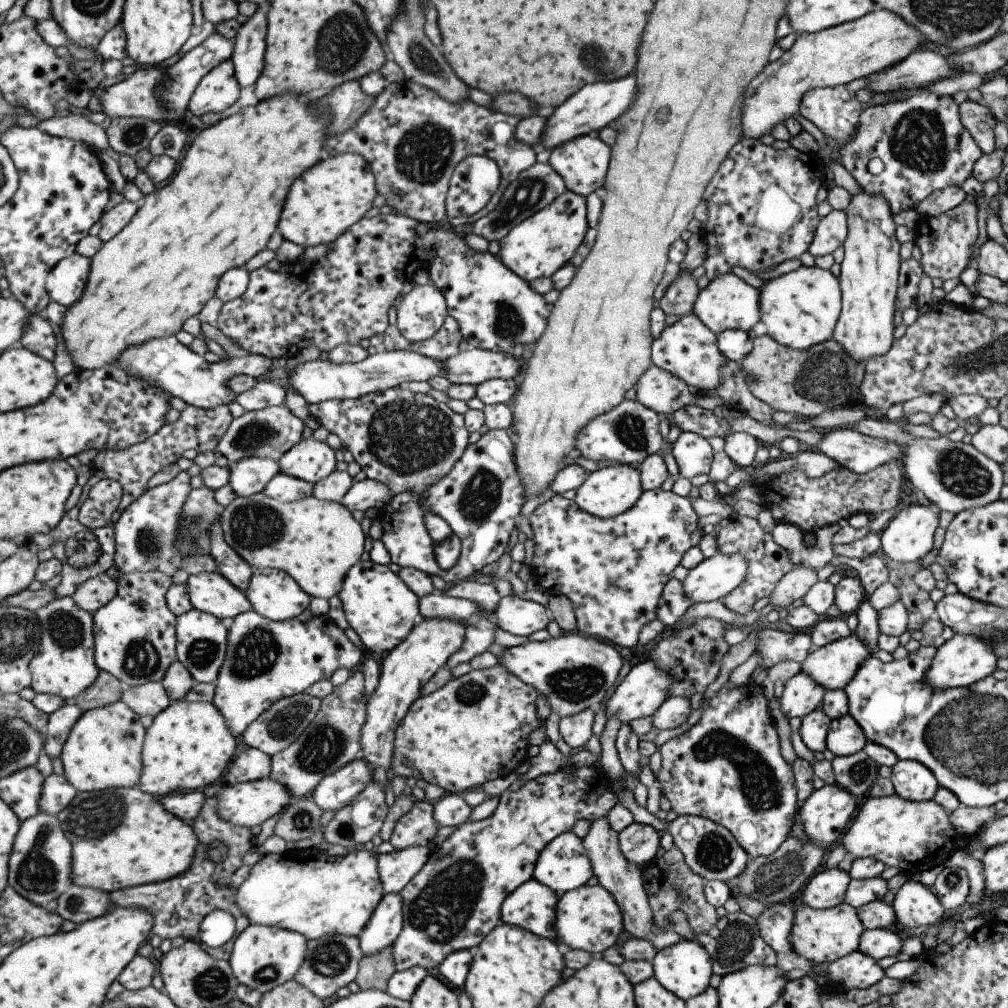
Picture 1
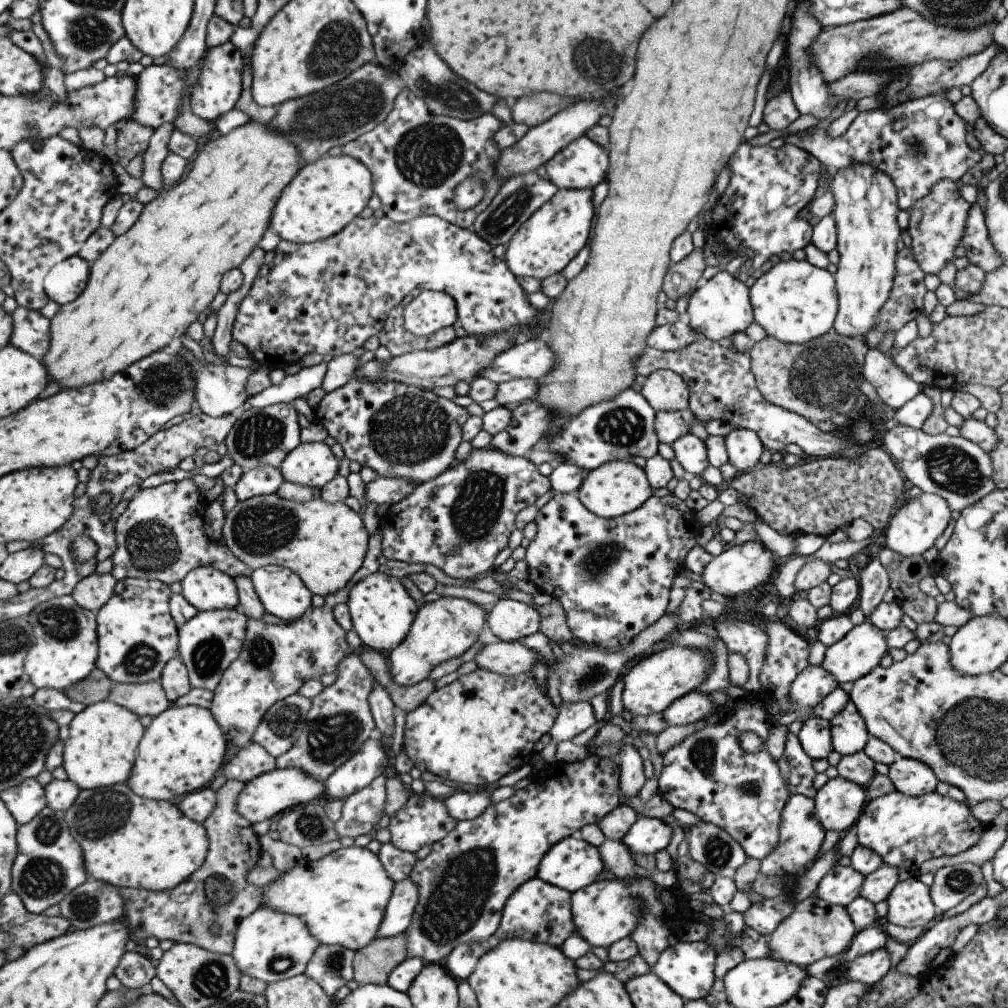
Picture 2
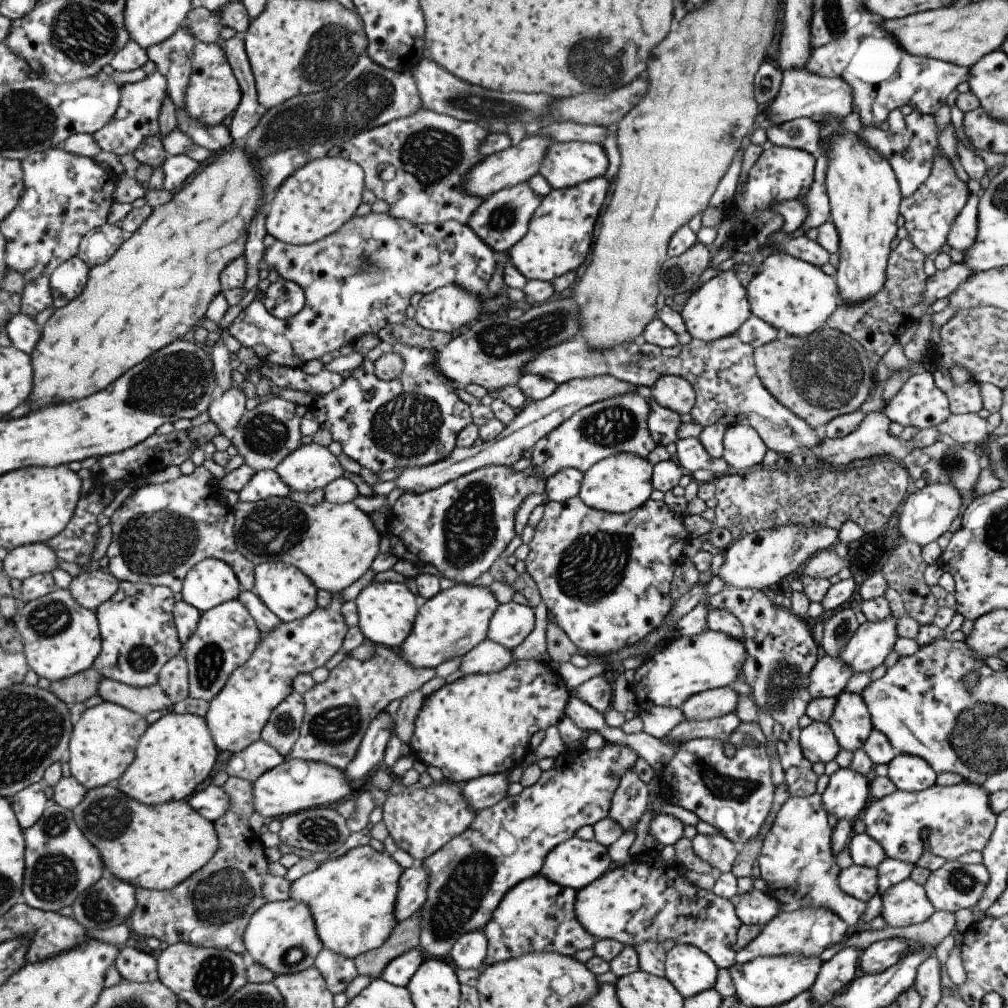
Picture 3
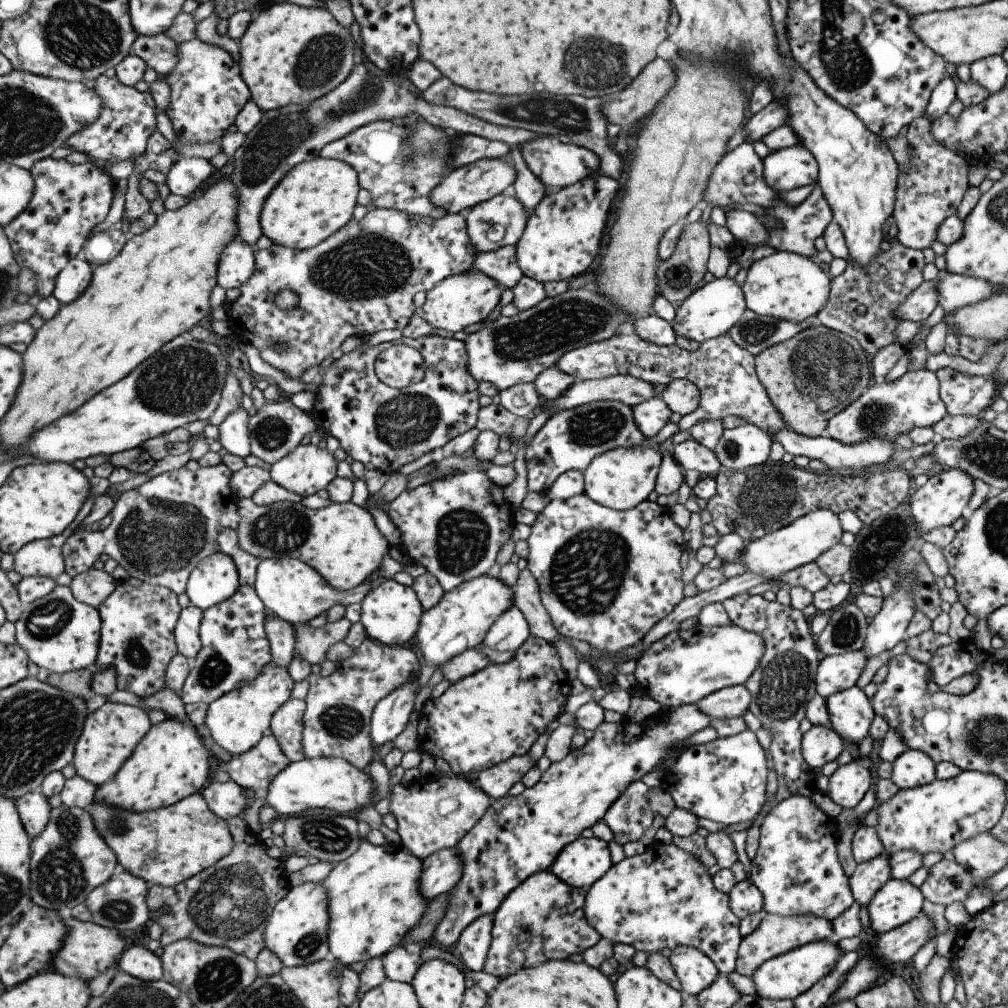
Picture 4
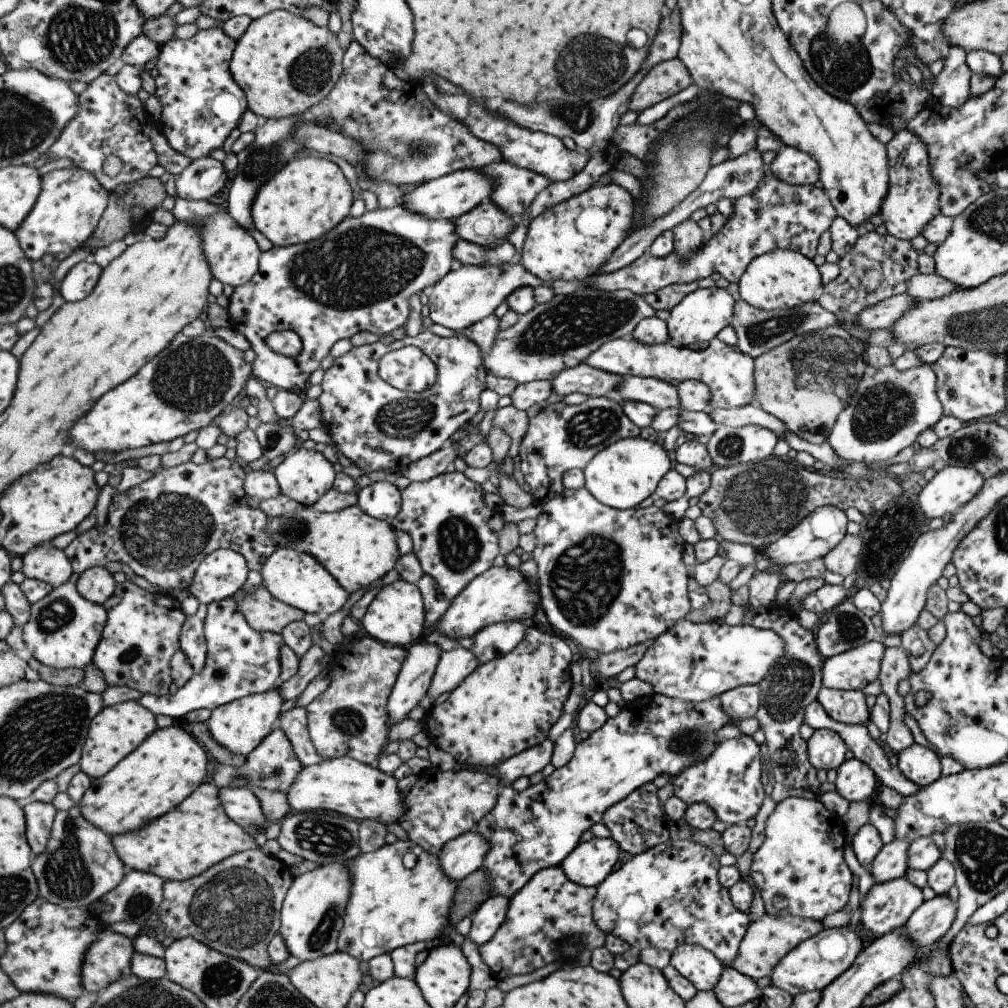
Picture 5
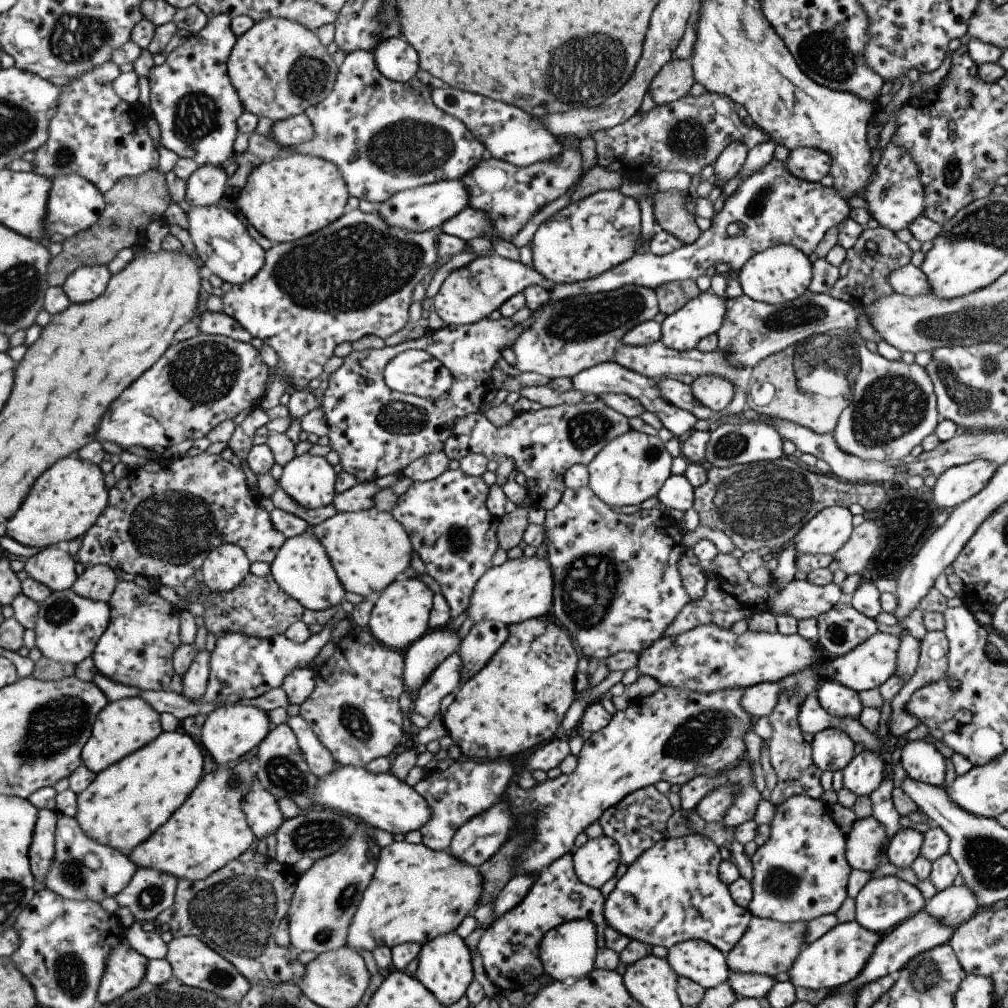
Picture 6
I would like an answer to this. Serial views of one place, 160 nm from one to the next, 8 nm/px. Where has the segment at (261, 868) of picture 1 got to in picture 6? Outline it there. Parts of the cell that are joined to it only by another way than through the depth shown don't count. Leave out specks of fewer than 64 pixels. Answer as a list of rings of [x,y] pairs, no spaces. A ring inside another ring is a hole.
[[[404,840],[382,848],[377,872],[365,891],[347,946],[373,953],[379,945],[426,945],[438,936],[457,932],[459,923],[481,903],[482,875],[478,866],[465,864],[450,850],[430,849],[425,843]]]

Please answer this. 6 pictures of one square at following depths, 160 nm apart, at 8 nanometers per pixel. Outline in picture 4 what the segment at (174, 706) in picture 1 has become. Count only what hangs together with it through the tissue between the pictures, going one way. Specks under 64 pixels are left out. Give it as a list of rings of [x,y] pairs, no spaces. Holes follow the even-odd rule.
[[[167,717],[151,727],[146,738],[138,744],[122,770],[98,787],[94,796],[97,803],[119,807],[124,811],[142,813],[170,807],[208,786],[211,774],[211,756],[197,726]]]

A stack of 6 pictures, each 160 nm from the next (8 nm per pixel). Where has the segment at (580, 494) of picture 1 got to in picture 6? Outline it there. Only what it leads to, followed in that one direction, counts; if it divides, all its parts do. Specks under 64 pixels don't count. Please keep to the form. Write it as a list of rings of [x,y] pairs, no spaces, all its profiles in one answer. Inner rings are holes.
[[[629,429],[613,440],[607,441],[607,444],[604,444],[586,465],[588,487],[607,506],[638,505],[659,492],[662,484],[671,475],[669,473],[671,459],[672,456],[657,435],[647,435]]]

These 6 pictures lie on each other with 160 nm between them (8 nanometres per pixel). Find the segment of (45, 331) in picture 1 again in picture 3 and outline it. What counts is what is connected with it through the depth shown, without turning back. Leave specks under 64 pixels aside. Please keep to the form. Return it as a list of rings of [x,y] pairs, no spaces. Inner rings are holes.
[[[17,309],[15,316],[6,324],[6,332],[19,350],[31,354],[42,337],[41,327],[35,318],[27,316]]]

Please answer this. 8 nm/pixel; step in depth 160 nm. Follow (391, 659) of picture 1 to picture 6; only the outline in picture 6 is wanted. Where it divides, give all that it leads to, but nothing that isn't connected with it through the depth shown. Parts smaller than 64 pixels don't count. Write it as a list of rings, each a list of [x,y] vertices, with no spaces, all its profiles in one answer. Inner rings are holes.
[[[520,557],[507,559],[503,564],[490,568],[478,580],[470,596],[468,616],[473,623],[494,620],[505,626],[522,623],[530,618],[547,614],[552,603],[553,577],[546,558]]]

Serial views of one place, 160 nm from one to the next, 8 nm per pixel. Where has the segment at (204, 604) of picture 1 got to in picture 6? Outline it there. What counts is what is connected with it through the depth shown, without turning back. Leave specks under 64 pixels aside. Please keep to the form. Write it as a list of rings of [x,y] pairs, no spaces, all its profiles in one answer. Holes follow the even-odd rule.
[[[225,543],[210,552],[202,566],[203,582],[213,591],[233,591],[250,574],[252,562],[247,556],[246,549],[233,543]]]

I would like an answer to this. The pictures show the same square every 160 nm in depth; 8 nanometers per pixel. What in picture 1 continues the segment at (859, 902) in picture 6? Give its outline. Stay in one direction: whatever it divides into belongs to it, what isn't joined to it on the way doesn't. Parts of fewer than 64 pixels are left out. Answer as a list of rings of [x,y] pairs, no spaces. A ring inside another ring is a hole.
[[[907,880],[894,890],[890,907],[899,928],[938,925],[947,916],[937,897],[919,881]]]

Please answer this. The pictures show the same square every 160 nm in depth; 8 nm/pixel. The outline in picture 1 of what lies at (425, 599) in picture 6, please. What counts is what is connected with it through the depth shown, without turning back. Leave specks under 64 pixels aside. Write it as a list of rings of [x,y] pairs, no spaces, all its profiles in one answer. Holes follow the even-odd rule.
[[[367,558],[359,561],[343,583],[341,597],[346,617],[359,634],[366,652],[391,652],[414,630],[421,618],[420,598],[407,586],[406,581],[387,565],[375,564]]]

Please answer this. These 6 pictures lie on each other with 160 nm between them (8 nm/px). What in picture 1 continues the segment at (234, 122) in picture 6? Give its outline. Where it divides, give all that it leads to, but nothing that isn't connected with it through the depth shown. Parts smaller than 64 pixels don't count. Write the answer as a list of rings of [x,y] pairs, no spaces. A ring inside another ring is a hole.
[[[232,59],[222,62],[199,83],[190,100],[190,112],[198,118],[204,114],[222,113],[241,96],[242,86]]]

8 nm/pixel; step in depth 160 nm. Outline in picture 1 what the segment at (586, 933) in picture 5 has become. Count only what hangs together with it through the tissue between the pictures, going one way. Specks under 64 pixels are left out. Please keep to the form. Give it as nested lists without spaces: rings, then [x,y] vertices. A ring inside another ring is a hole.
[[[531,877],[523,883],[523,888],[515,887],[515,892],[510,893],[511,900],[507,900],[507,904],[503,904],[503,923],[522,928],[535,936],[555,941],[555,909],[559,898],[556,892]]]

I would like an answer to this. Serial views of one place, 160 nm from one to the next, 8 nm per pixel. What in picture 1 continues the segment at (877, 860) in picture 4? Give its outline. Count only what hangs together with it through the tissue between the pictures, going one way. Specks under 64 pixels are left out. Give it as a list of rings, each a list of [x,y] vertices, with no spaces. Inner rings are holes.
[[[822,867],[806,882],[801,894],[802,904],[814,909],[826,909],[841,904],[850,880],[846,871],[837,867]]]

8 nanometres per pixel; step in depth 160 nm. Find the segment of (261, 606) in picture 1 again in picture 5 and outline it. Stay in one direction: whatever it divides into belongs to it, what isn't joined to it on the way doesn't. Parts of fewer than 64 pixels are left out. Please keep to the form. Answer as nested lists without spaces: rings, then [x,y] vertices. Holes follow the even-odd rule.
[[[279,547],[265,563],[261,571],[264,584],[279,600],[304,610],[317,614],[322,618],[330,617],[339,612],[350,592],[323,566],[315,556],[291,547]]]

